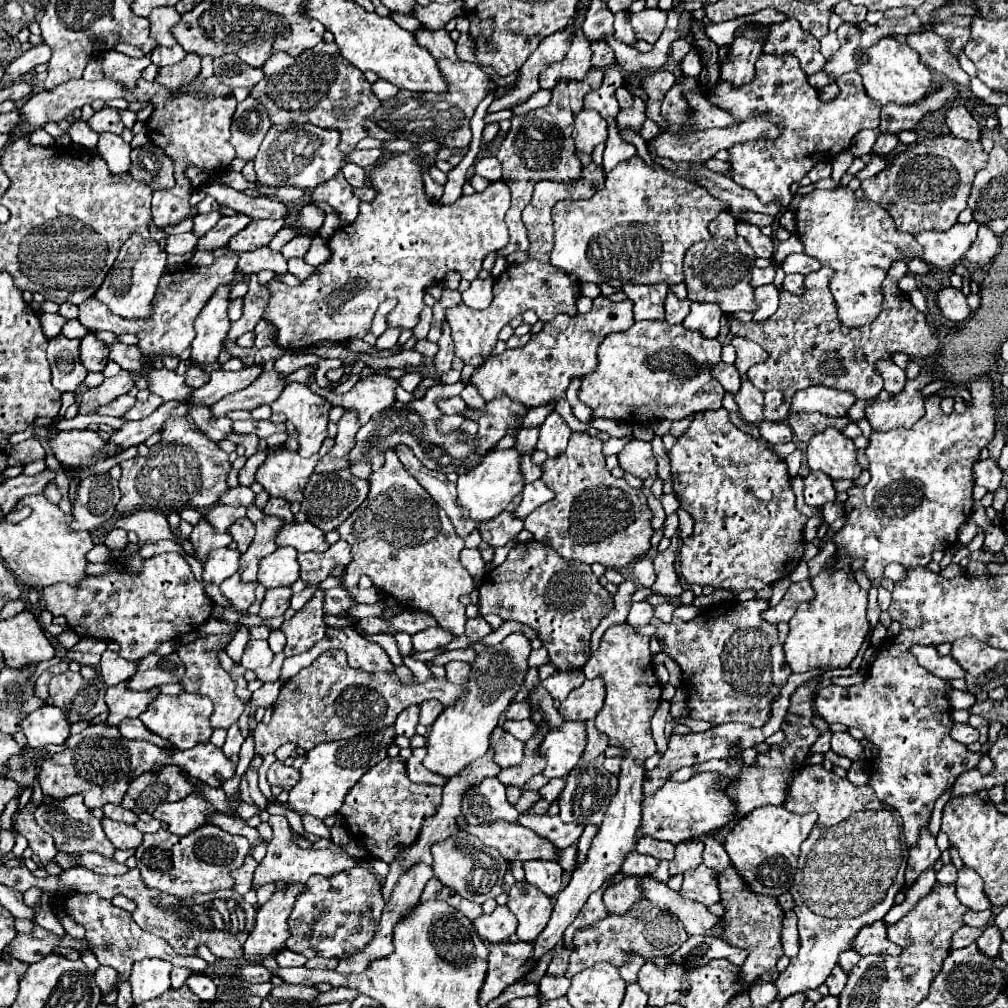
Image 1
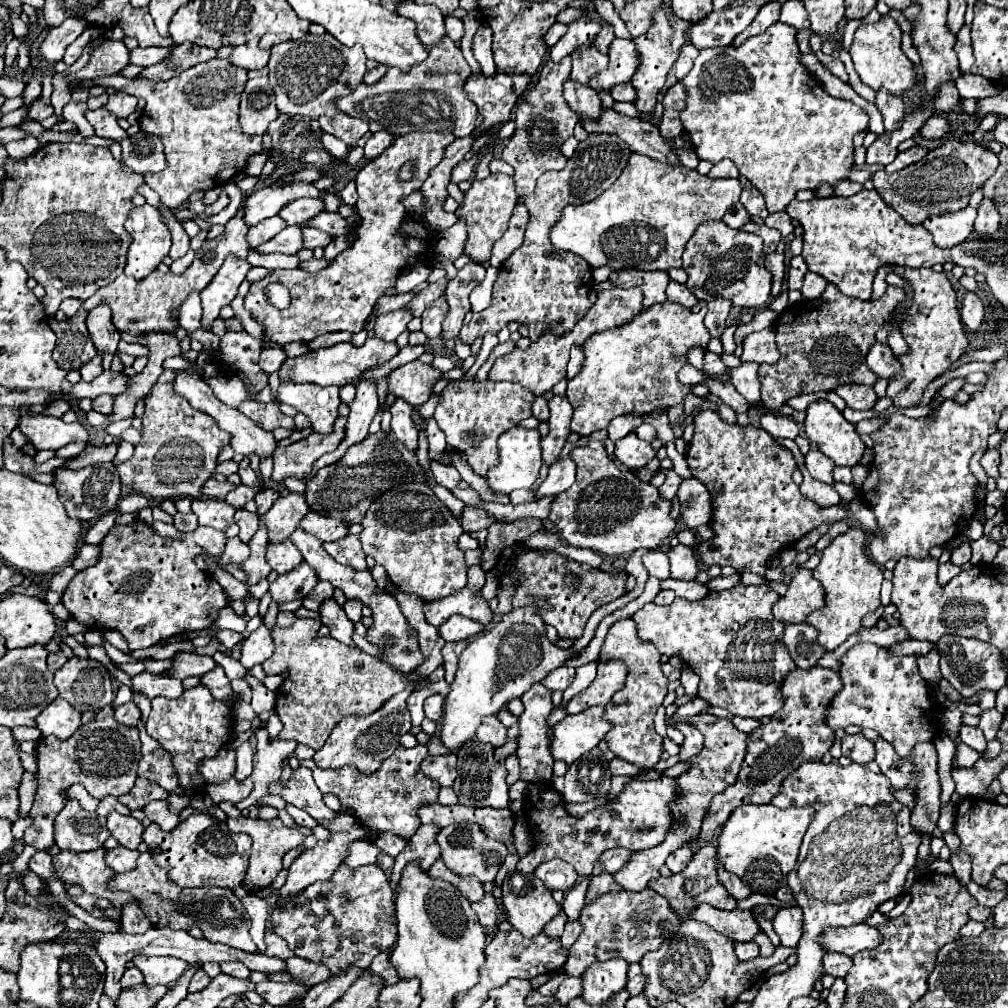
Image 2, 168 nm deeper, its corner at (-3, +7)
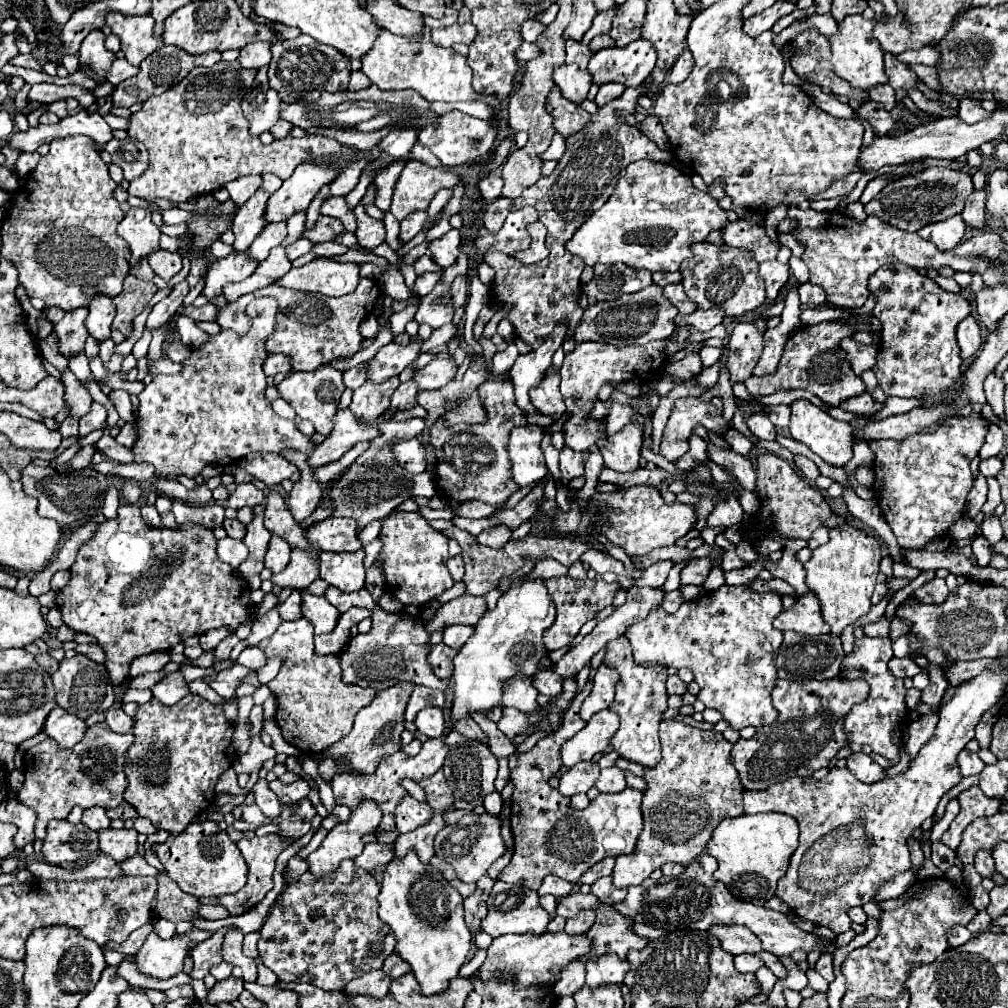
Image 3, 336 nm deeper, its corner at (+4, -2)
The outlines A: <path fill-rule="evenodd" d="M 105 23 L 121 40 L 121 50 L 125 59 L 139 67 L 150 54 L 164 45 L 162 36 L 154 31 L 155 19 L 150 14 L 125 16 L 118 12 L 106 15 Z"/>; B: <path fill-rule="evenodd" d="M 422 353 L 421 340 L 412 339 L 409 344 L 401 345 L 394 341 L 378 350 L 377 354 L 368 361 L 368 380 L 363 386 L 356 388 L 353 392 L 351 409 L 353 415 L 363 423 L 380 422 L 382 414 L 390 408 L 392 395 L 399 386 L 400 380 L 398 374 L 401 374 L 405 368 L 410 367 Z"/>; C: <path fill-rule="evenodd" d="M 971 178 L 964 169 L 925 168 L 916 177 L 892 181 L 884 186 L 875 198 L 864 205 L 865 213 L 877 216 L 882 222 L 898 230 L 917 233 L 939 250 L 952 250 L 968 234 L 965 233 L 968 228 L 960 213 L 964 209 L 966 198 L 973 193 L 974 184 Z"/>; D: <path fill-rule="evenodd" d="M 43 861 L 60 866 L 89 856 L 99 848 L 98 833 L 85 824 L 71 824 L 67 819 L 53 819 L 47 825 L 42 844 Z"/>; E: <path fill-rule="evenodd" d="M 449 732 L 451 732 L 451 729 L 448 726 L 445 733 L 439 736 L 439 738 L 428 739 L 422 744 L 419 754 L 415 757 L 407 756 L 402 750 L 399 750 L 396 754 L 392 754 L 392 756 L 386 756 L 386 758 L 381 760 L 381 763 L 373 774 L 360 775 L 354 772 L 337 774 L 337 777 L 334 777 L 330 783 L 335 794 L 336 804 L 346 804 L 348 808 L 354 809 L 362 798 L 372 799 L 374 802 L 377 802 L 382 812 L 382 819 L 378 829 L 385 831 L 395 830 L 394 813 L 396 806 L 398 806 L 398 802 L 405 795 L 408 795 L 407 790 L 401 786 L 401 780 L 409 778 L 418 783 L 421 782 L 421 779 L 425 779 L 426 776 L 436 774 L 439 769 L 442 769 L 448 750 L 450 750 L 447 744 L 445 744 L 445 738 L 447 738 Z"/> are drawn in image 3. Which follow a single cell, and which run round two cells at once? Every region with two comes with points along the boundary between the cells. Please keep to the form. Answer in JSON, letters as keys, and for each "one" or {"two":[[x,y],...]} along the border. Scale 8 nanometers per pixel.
{"A":"one","B":{"two":[[397,376],[392,375],[380,382],[368,380]]},"C":{"two":[[959,214],[956,213],[933,223],[927,223],[915,232]]},"D":"one","E":"one"}

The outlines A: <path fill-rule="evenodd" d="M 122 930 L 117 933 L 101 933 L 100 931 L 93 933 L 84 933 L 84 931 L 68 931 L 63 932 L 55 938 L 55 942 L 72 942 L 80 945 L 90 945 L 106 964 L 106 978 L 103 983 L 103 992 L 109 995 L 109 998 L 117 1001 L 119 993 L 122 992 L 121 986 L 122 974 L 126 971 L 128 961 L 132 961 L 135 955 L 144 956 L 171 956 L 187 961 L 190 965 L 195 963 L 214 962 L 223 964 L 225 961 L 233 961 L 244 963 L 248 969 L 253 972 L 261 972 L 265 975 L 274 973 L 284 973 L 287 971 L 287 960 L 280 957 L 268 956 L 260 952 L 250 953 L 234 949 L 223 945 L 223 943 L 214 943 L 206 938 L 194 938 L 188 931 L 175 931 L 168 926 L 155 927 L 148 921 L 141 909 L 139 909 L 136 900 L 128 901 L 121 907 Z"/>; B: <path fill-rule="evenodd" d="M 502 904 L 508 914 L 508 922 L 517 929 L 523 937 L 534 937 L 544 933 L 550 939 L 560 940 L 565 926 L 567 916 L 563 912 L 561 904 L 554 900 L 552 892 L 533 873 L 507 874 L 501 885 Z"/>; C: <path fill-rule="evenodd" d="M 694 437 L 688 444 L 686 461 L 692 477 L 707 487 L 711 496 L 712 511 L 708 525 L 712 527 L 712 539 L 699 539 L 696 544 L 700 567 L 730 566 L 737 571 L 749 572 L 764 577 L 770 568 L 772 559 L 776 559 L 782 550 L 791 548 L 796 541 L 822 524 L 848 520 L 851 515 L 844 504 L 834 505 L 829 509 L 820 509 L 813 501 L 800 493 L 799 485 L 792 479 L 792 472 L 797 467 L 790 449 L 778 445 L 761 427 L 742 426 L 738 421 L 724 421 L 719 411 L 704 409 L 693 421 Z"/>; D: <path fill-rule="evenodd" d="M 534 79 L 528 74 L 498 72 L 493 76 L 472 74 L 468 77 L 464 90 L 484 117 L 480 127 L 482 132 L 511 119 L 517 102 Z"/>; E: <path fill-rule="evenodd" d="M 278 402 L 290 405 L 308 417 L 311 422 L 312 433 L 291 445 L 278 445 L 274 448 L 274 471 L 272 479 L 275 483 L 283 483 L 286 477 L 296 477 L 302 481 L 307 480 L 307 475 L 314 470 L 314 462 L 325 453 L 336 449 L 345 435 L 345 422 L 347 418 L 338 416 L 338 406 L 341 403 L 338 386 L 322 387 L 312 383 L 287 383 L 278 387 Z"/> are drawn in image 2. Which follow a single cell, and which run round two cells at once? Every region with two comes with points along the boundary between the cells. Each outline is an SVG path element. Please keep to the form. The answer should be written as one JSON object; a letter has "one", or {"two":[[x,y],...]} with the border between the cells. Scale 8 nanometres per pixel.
{"A":{"two":[[152,926],[142,933],[130,933],[122,930]]},"B":{"two":[[562,912],[543,927],[543,932]]},"C":"one","D":"one","E":{"two":[[338,416],[330,432],[323,434],[313,432]]}}

